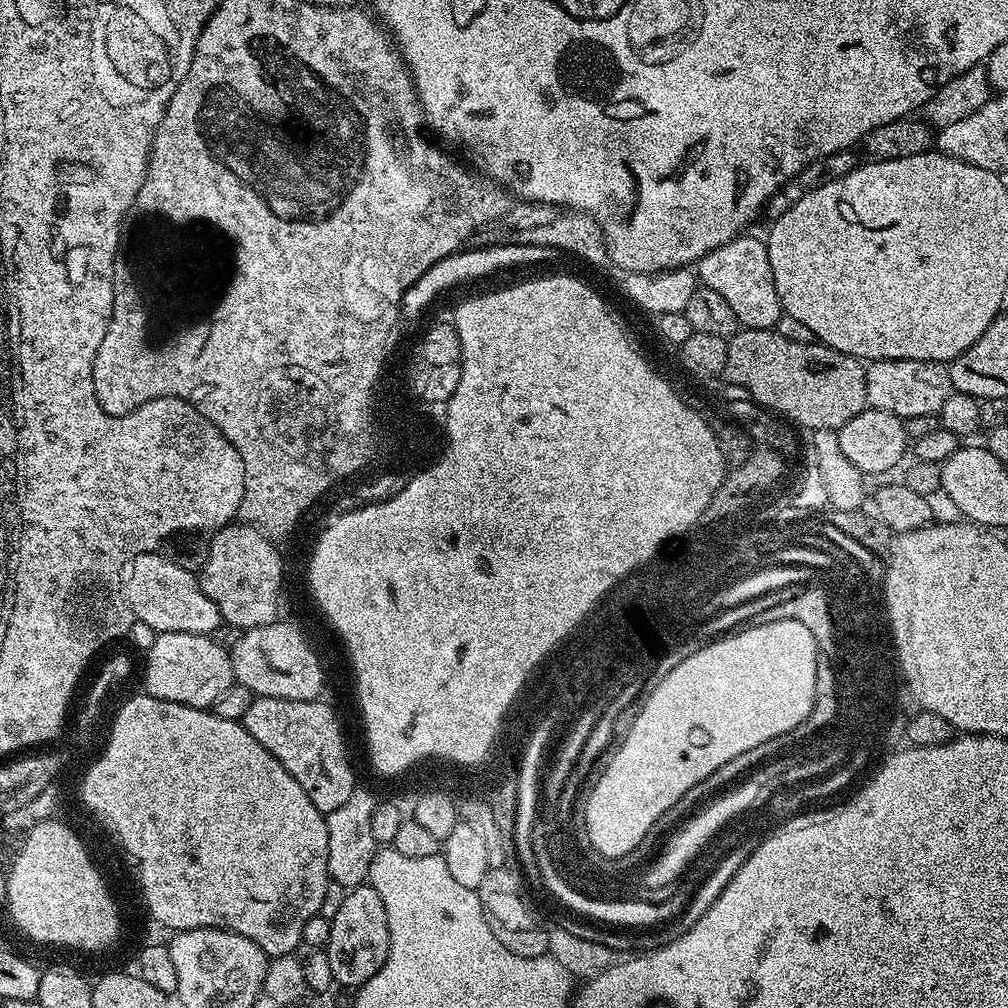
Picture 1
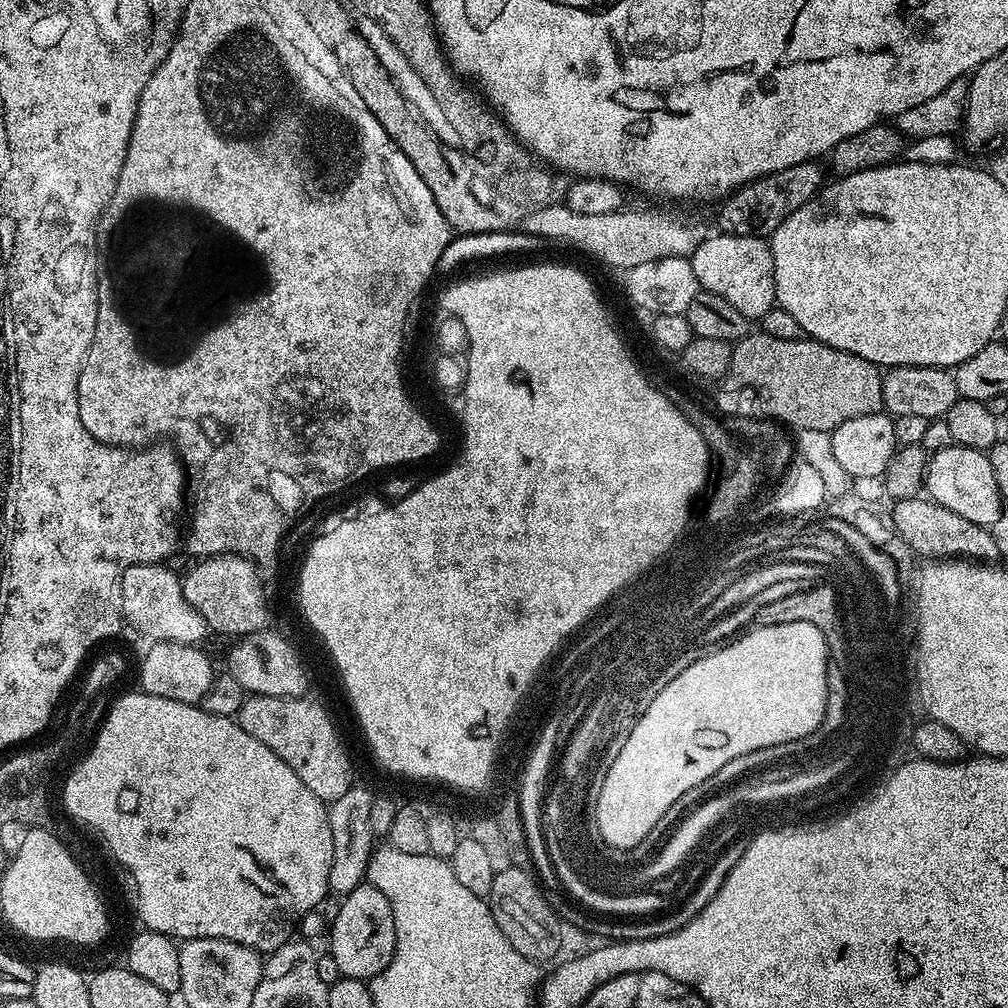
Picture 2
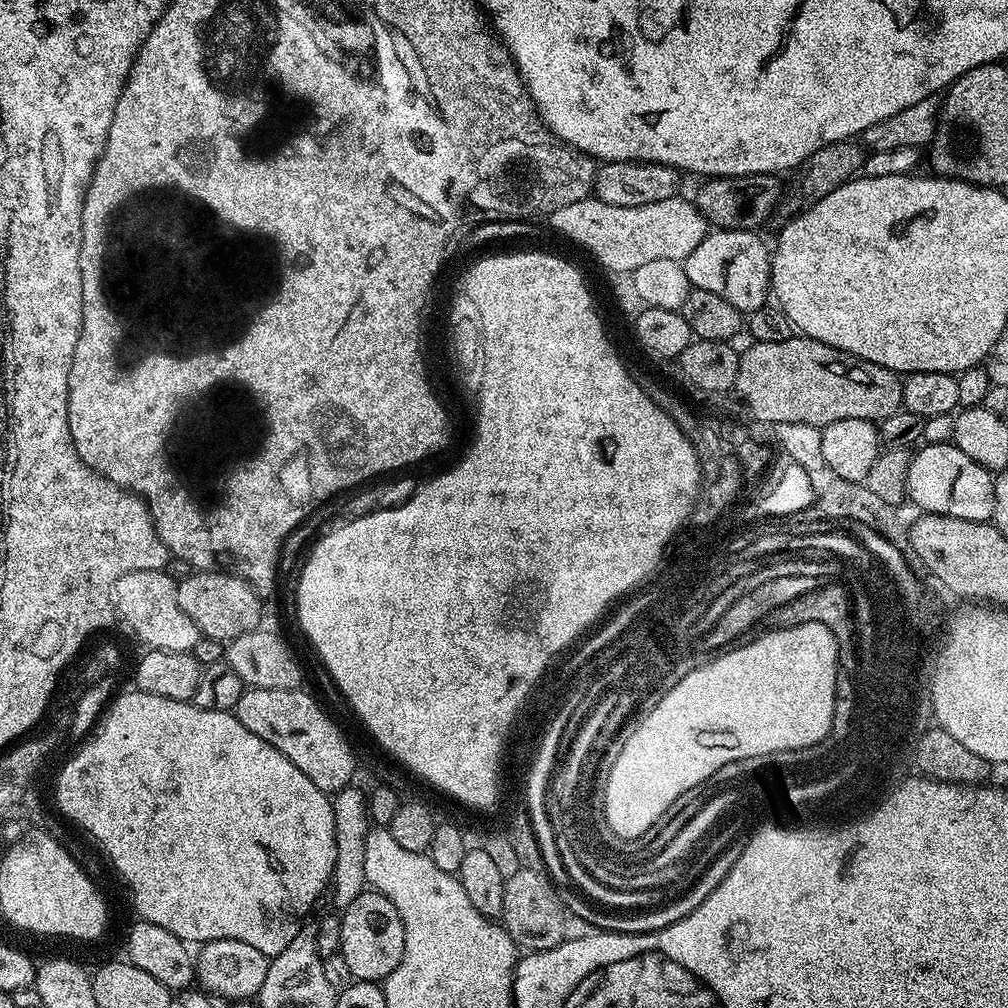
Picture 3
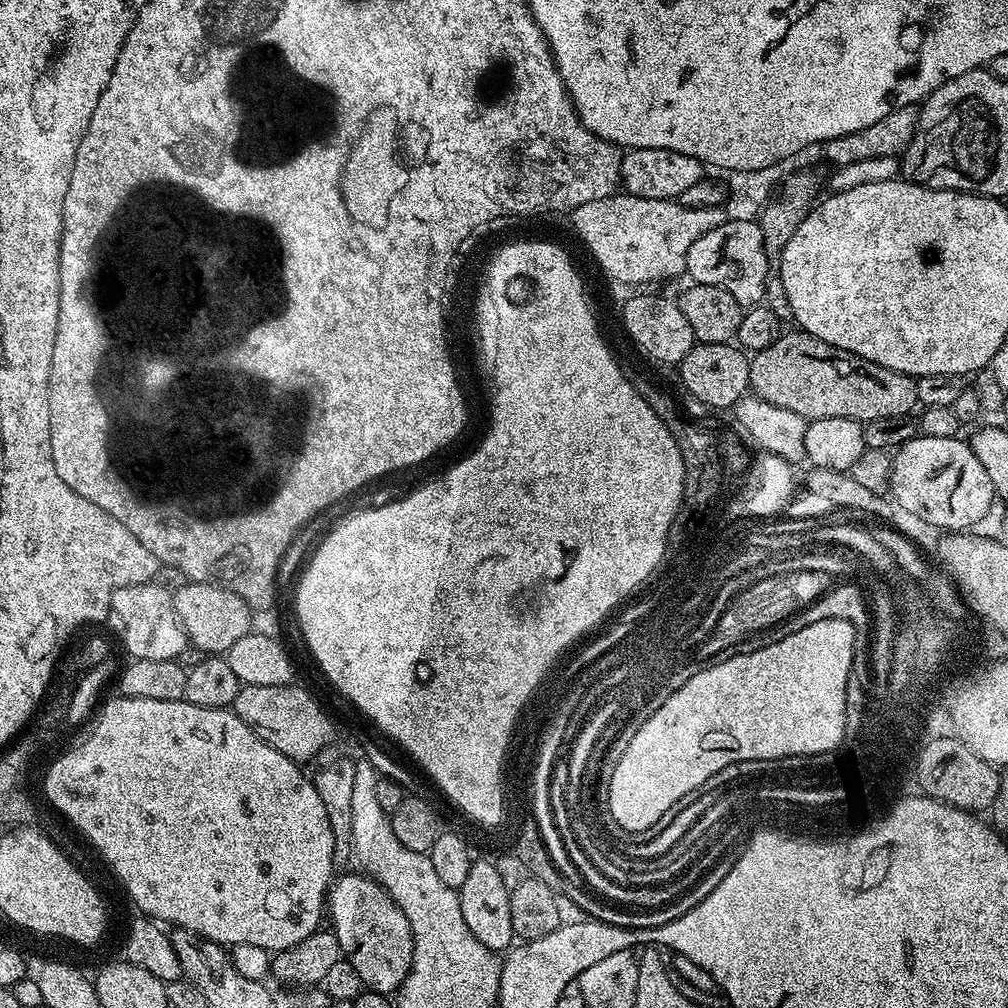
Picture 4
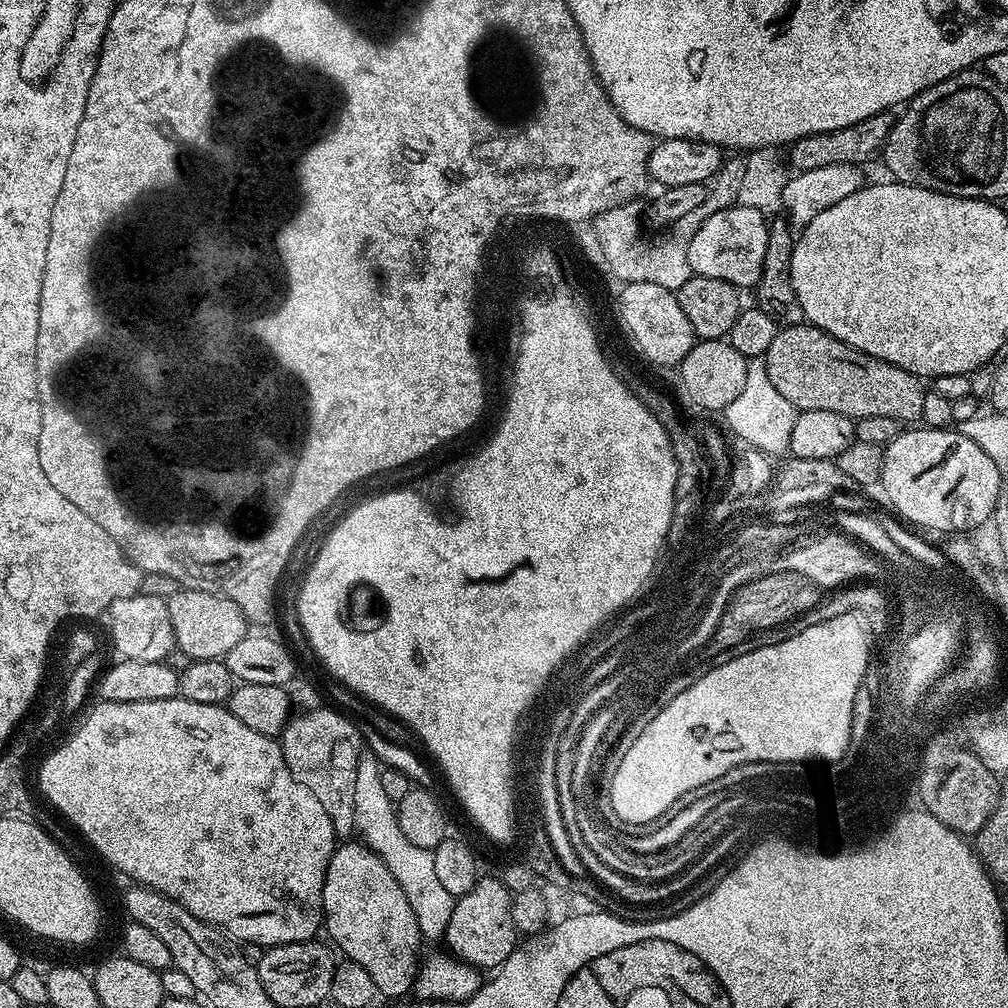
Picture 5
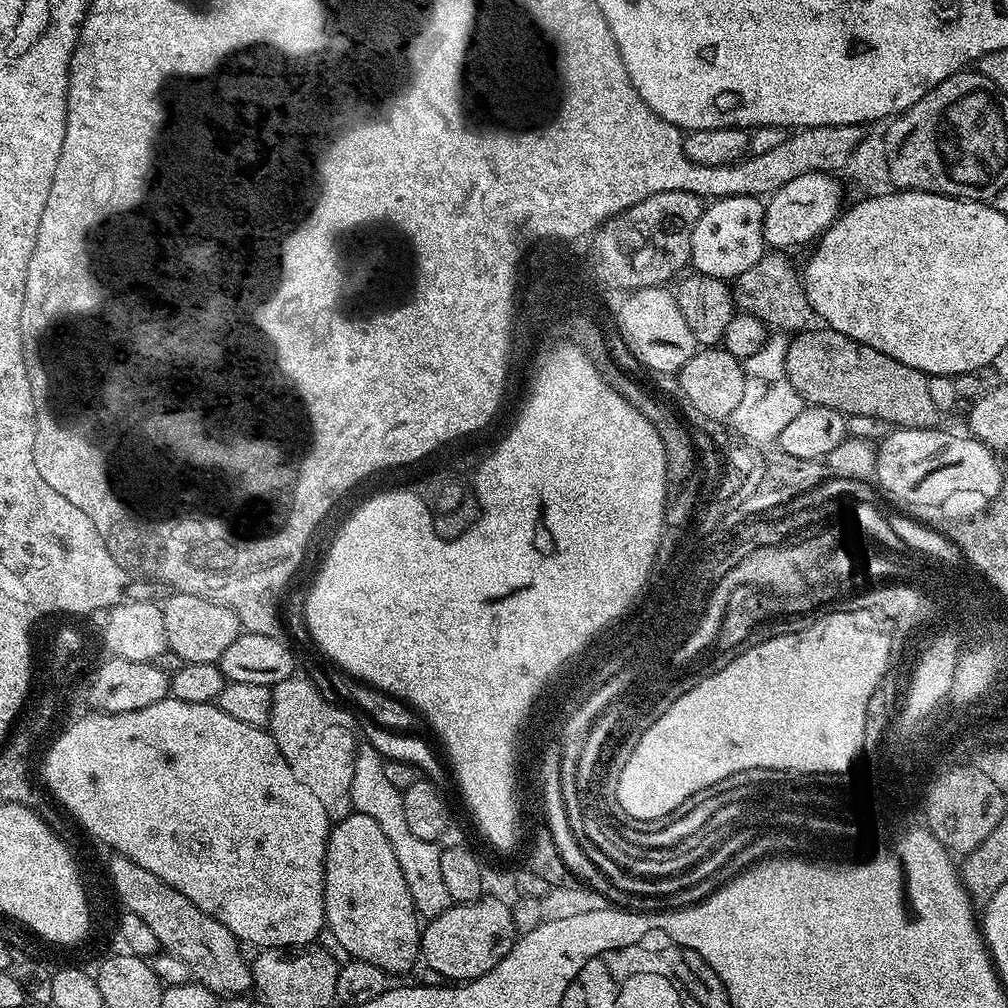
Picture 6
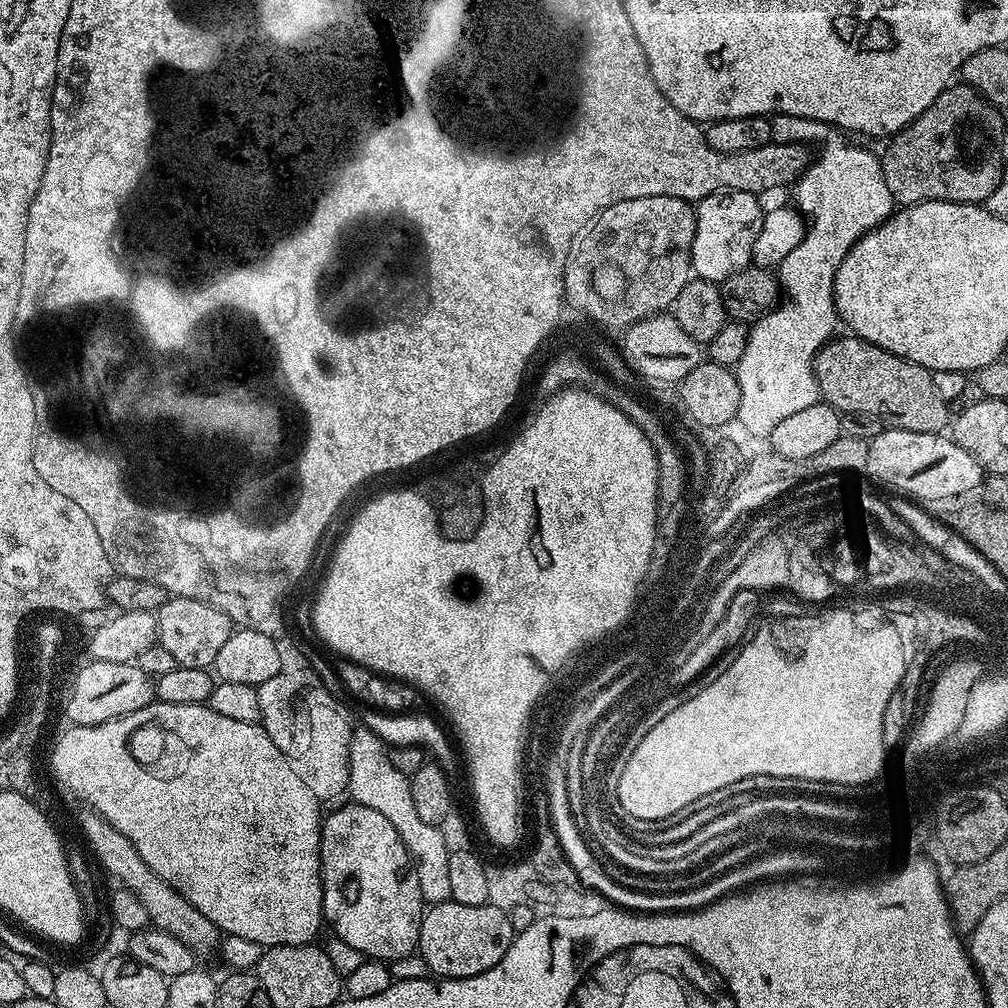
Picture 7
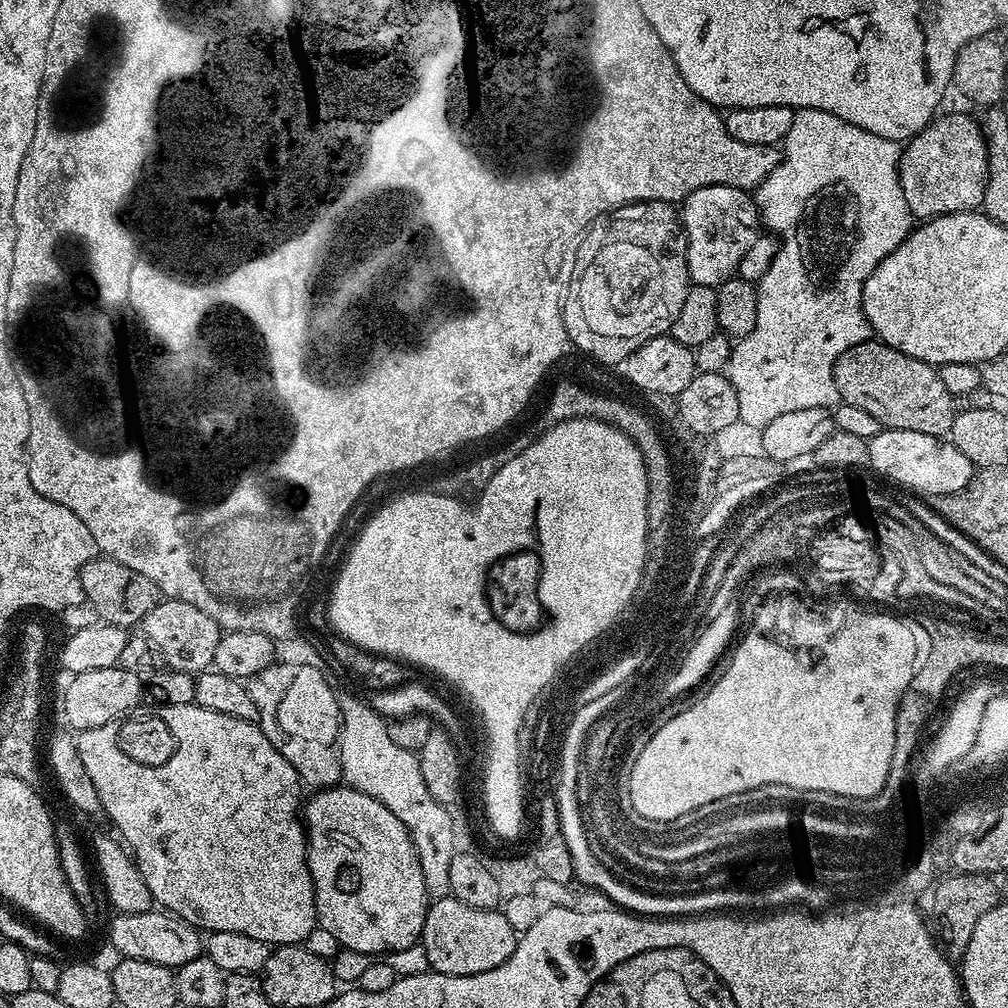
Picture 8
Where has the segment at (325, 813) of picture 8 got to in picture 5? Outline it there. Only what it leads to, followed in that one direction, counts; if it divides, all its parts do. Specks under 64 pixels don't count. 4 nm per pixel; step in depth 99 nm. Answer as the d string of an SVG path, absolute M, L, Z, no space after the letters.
M344 842L337 847L326 870L322 902L324 903L323 927L326 932L328 928L327 939L337 949L340 947L347 959L358 962L358 966L366 969L366 974L370 974L381 997L404 995L407 997L413 991L416 973L422 963L422 955L420 956L422 937L418 922L414 918L414 910L410 910L410 902L406 902L406 894L402 894L402 886L398 886L390 865L384 859L378 858L378 854L370 851L367 844L352 843Z

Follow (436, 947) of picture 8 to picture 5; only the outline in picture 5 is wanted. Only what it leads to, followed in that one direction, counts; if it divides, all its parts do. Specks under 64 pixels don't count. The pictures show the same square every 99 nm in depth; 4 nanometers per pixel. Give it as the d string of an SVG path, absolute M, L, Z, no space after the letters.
M491 874L485 875L485 880L484 877L477 879L475 886L456 900L450 914L450 922L442 937L443 943L448 943L447 951L477 970L499 969L518 946L518 933L512 917L512 897L513 893Z

